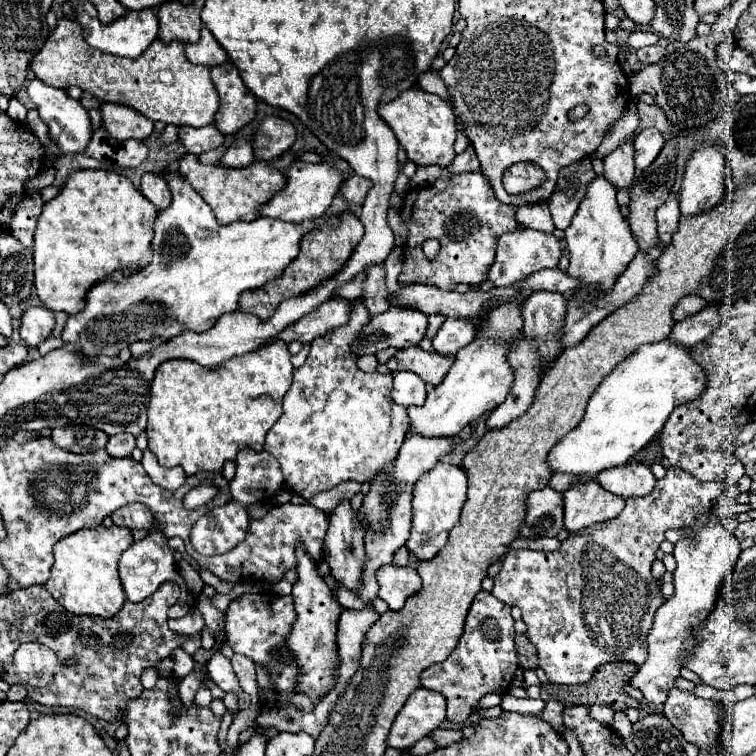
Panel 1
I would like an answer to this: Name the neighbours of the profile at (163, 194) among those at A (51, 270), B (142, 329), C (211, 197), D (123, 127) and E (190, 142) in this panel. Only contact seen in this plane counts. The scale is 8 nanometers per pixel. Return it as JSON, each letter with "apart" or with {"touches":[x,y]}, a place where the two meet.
{"A":{"touches":[148,200]},"B":{"touches":[169,191]},"C":"apart","D":"apart","E":"apart"}

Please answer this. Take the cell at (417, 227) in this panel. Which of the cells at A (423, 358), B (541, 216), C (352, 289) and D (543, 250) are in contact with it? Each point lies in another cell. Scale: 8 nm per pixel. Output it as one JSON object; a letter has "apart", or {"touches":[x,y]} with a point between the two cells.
{"A":"apart","B":{"touches":[514,215]},"C":"apart","D":{"touches":[495,251]}}

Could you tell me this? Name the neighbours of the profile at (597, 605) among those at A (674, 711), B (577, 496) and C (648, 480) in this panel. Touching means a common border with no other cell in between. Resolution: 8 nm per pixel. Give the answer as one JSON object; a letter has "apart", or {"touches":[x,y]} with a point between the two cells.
{"A":"apart","B":{"touches":[600,522]},"C":{"touches":[645,495]}}

